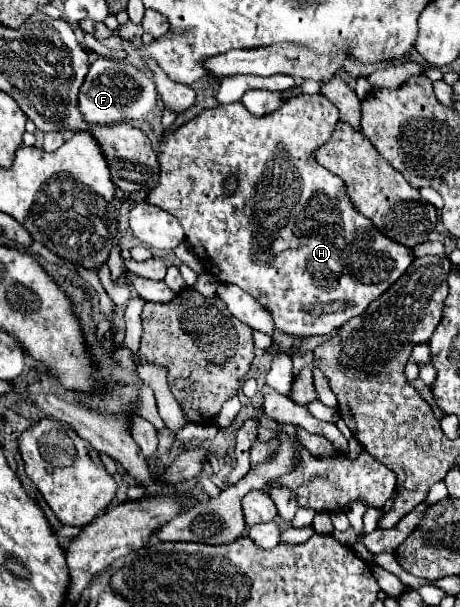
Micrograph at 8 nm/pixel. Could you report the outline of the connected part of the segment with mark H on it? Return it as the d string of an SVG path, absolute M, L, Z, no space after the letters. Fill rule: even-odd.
M306 93L296 97L296 99L286 101L280 109L276 109L274 113L262 115L262 117L252 115L240 103L220 105L220 107L214 107L214 109L204 109L198 117L190 119L188 123L172 129L172 131L166 131L166 137L162 137L160 155L158 155L160 169L162 169L160 171L160 183L154 191L148 193L148 203L156 205L160 209L166 209L168 213L172 213L182 223L186 239L192 243L200 263L206 265L208 273L212 273L218 281L238 285L240 289L244 289L246 293L256 297L272 313L276 329L280 329L288 335L296 335L296 337L334 333L336 329L340 329L340 325L344 321L364 313L364 309L370 305L370 301L380 297L380 293L384 293L384 289L388 289L388 285L392 285L398 277L402 277L402 273L414 261L412 249L396 245L396 241L384 237L372 225L372 221L368 221L368 219L360 217L360 213L356 213L356 207L352 205L352 201L348 201L348 195L344 193L344 185L342 185L340 177L336 177L334 173L328 173L328 169L316 165L316 159L312 157L312 153L314 153L314 149L324 145L324 141L328 141L328 137L332 135L332 129L336 127L336 123L338 123L336 105L332 105L324 95L306 95ZM228 175L240 177L240 185L236 187L234 195L224 195L224 191L222 191L224 179Z

